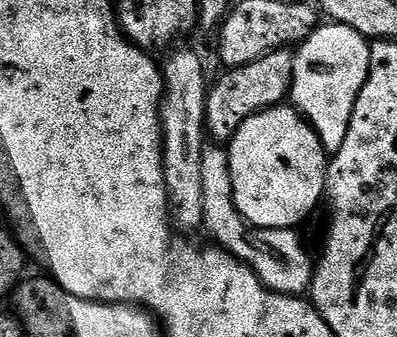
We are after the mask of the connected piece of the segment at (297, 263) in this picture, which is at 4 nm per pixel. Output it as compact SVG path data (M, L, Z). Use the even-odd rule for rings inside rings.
M220 144L209 145L202 156L202 212L203 229L208 230L212 237L209 239L249 266L269 290L275 290L278 294L300 296L311 287L314 258L313 255L312 258L308 255L303 240L296 235L297 231L261 230L249 226L248 221L238 212L232 195L228 151Z

